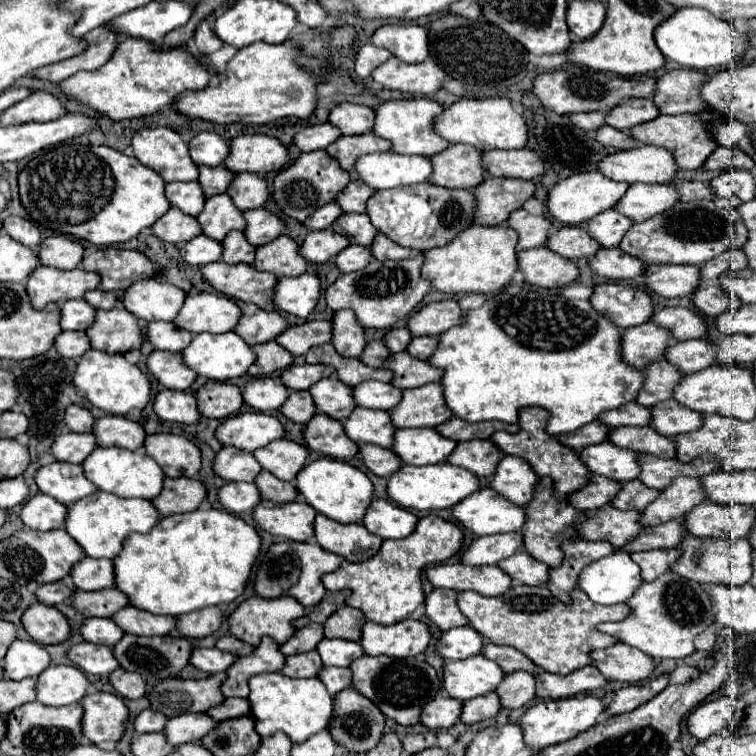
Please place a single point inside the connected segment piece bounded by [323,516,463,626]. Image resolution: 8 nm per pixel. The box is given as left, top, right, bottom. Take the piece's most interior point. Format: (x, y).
(387, 587)

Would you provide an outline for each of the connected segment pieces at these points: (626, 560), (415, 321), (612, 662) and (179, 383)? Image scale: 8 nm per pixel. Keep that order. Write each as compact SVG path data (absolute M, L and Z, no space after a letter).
M613 552L589 566L579 574L577 586L595 604L619 604L641 584L639 568L627 552Z
M443 300L433 302L417 310L409 322L407 328L413 332L413 336L439 336L441 332L449 330L453 324L459 324L463 310L457 306L455 300Z
M617 642L591 656L593 666L607 678L617 682L639 682L653 672L653 660L641 650Z
M153 350L147 358L147 368L163 388L185 390L197 378L197 374L181 362L181 354Z

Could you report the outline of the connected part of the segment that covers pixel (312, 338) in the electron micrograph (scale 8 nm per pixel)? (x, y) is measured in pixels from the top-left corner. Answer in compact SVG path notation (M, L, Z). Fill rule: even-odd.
M309 320L305 324L289 326L281 336L275 338L277 344L281 344L285 350L289 350L293 356L307 354L311 346L321 346L331 340L331 324L327 320Z

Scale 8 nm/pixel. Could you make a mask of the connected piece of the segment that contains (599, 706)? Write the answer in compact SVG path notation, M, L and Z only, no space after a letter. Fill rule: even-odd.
M575 696L575 698L561 698L561 700L543 700L543 702L535 704L533 708L529 708L521 718L521 728L523 728L523 734L525 734L525 742L531 748L541 750L545 746L561 744L565 740L571 740L573 736L589 730L605 708L607 708L607 704L597 696L583 696L583 698Z

